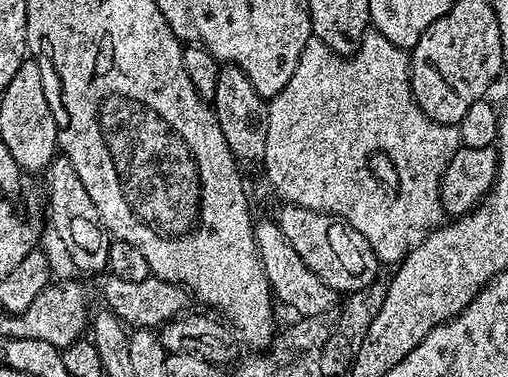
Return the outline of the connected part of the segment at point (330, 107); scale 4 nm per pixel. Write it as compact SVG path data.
M376 31L367 32L366 37L360 43L360 47L354 52L354 56L347 59L333 53L327 45L320 43L320 39L311 36L310 41L300 51L300 63L296 63L296 71L292 71L292 79L284 83L284 91L280 91L275 97L269 98L268 104L268 143L264 147L264 155L261 164L266 165L266 177L270 185L283 198L283 202L291 205L299 205L305 209L321 209L323 213L332 213L335 217L341 217L347 225L354 228L355 234L361 237L365 244L372 247L372 251L378 256L379 262L386 261L391 267L397 266L402 258L426 238L431 229L437 229L443 224L442 200L440 199L440 179L456 151L462 145L459 126L438 125L416 103L410 86L410 58L407 50L401 49L396 43L384 39Z

